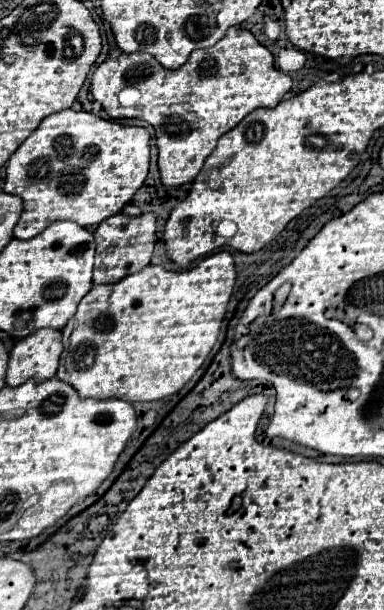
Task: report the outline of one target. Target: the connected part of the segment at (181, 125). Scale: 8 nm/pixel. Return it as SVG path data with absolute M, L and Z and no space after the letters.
M237 27L227 29L225 37L215 45L191 53L187 63L175 71L165 69L149 53L133 53L133 55L121 53L119 57L107 57L91 77L91 95L95 101L101 103L103 111L111 119L137 117L137 119L145 119L149 125L155 127L157 145L159 145L159 173L161 173L161 183L165 187L181 187L185 183L191 183L201 171L205 159L217 147L217 139L223 133L231 131L251 111L279 105L289 89L291 89L291 77L275 67L269 49L259 45L249 31Z

